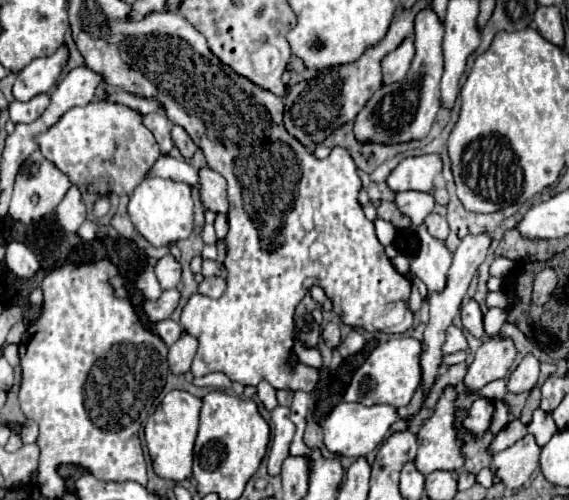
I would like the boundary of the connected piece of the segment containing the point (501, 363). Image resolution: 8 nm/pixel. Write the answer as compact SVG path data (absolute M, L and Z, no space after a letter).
M493 336L493 338L487 338L485 342L503 342L503 350L483 344L475 352L475 360L469 366L465 380L463 380L467 392L479 392L485 384L489 384L497 378L505 378L511 362L515 360L515 346L511 340Z

